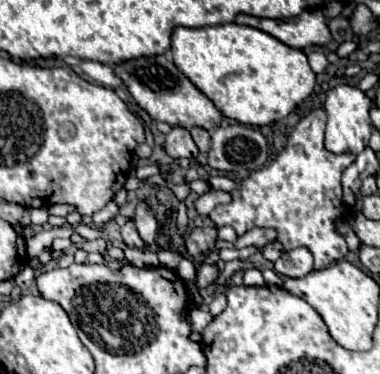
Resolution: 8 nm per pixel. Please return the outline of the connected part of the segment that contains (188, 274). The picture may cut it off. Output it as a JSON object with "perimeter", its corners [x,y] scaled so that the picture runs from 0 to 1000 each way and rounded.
{"perimeter":[[[479,693],[466,711],[466,733],[482,749],[500,749],[513,741],[521,717],[503,698]]]}

